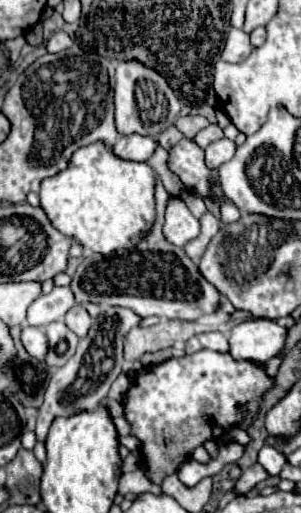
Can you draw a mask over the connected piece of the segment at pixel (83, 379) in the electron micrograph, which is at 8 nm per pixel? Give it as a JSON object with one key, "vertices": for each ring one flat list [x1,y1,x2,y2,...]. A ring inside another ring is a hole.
{"vertices":[[103,307,101,315,93,321,93,327,85,339,79,341,77,353,57,369,57,373,51,377,51,383,45,391,43,405,39,407,37,415,37,439,45,441,51,423,57,417,71,417,81,411,93,411,109,393,111,383,119,377,123,371,123,337,125,333,139,325,141,317,135,315,131,309,125,307]]}

